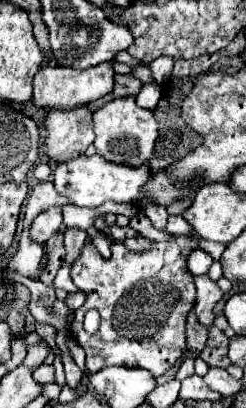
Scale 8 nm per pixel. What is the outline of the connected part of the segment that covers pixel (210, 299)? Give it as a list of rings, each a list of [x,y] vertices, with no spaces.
[[[200,275],[194,281],[196,281],[196,289],[198,289],[198,299],[196,299],[194,313],[196,313],[198,321],[208,329],[214,323],[214,311],[212,309],[222,299],[224,293],[208,275]]]

